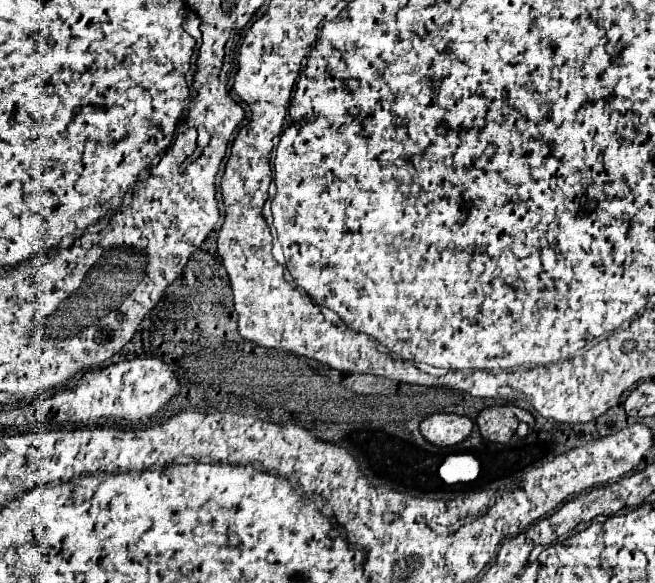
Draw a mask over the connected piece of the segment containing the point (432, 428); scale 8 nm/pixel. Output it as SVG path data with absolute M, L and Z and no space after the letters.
M436 413L426 417L420 423L420 431L424 439L428 439L434 445L448 447L464 441L472 431L472 421L466 415L456 413Z

